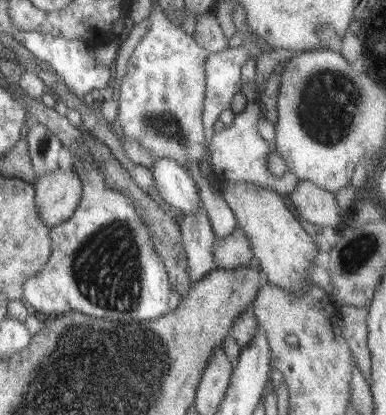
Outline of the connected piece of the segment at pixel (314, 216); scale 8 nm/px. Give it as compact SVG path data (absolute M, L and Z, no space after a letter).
M311 182L298 184L291 194L290 205L296 215L320 227L331 226L337 230L337 226L347 222L341 215L336 193L318 188Z

